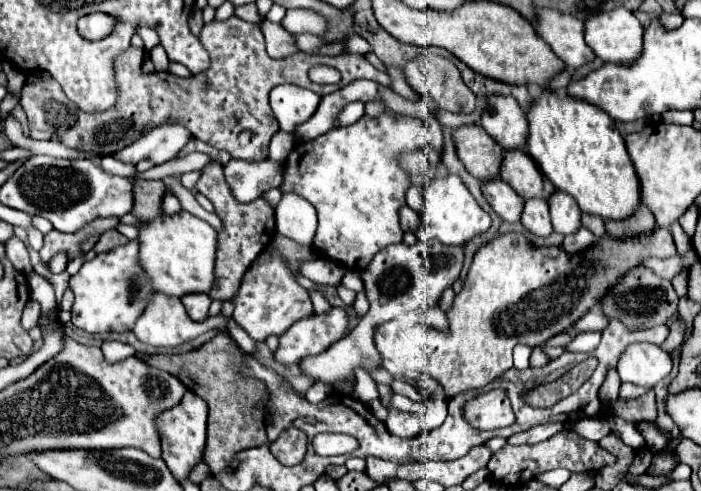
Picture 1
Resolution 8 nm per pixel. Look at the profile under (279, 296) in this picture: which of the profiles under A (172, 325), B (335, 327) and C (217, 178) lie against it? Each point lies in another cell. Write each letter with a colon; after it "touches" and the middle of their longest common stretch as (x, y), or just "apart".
A: touches (243, 329)
B: touches (296, 323)
C: touches (241, 276)

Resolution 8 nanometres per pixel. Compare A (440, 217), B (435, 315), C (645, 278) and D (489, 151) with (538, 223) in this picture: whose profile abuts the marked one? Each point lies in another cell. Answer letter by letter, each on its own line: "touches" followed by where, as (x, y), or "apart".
A: apart
B: apart
C: apart
D: apart

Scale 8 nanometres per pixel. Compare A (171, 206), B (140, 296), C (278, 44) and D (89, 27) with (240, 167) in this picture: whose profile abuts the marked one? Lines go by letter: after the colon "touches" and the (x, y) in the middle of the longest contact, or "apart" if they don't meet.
A: apart
B: apart
C: apart
D: apart

